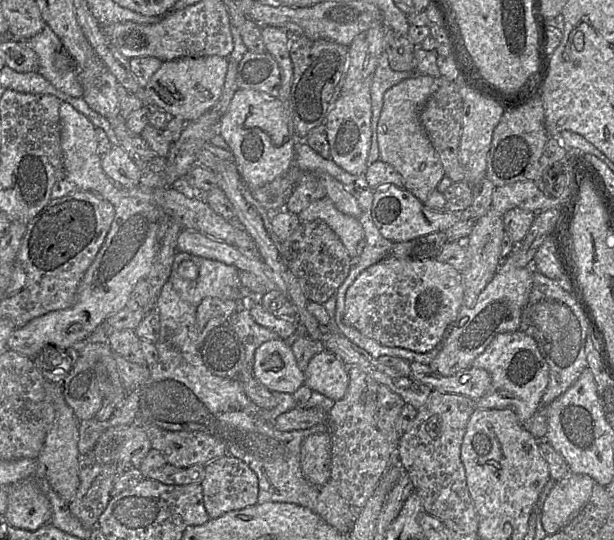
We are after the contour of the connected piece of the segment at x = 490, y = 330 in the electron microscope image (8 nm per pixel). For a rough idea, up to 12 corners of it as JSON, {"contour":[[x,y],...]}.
{"contour":[[500,265],[462,306],[429,364],[472,366],[499,333],[519,330],[533,267]]}

